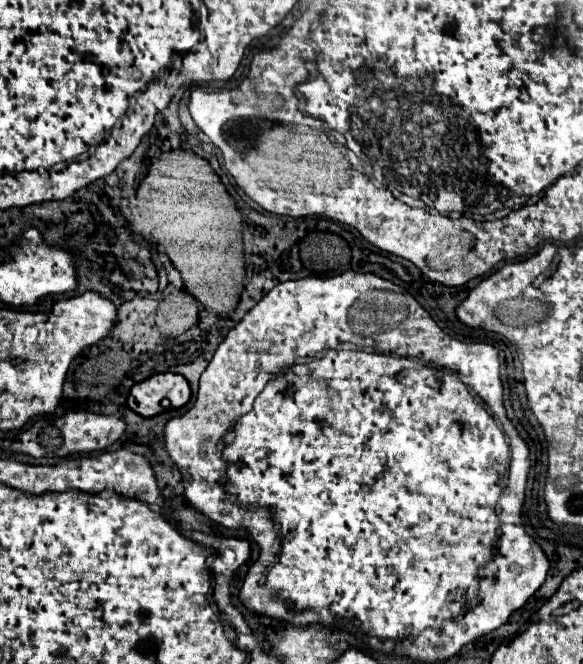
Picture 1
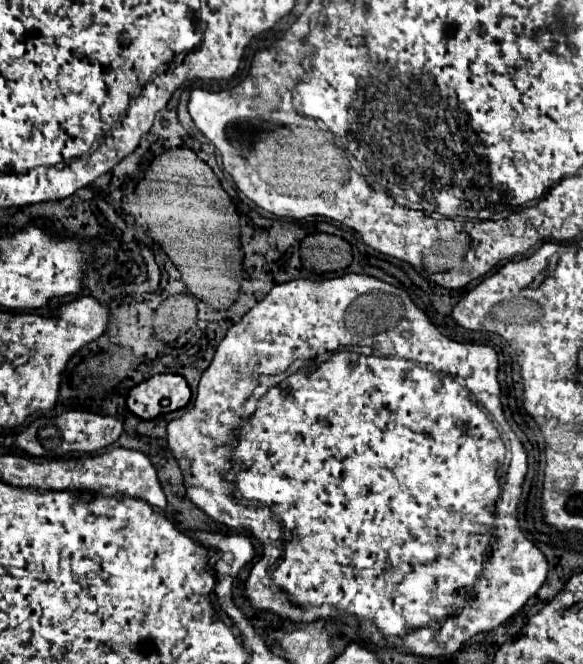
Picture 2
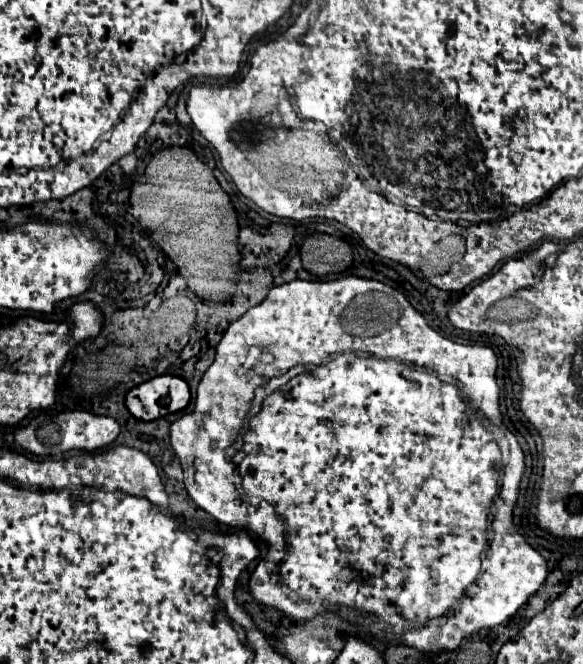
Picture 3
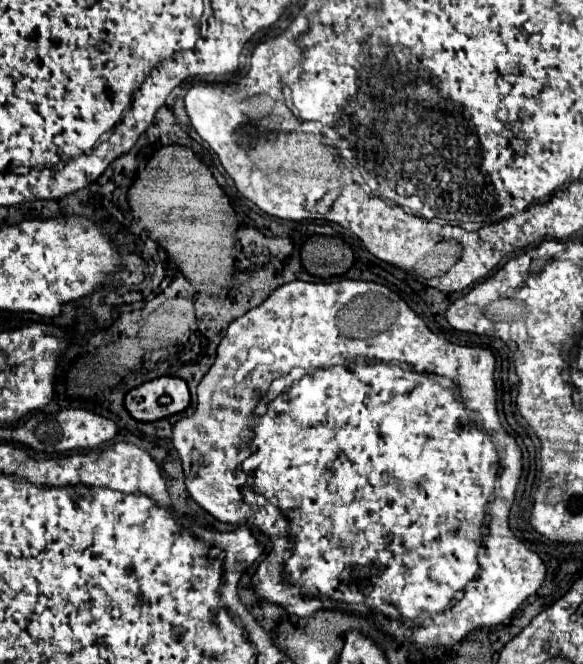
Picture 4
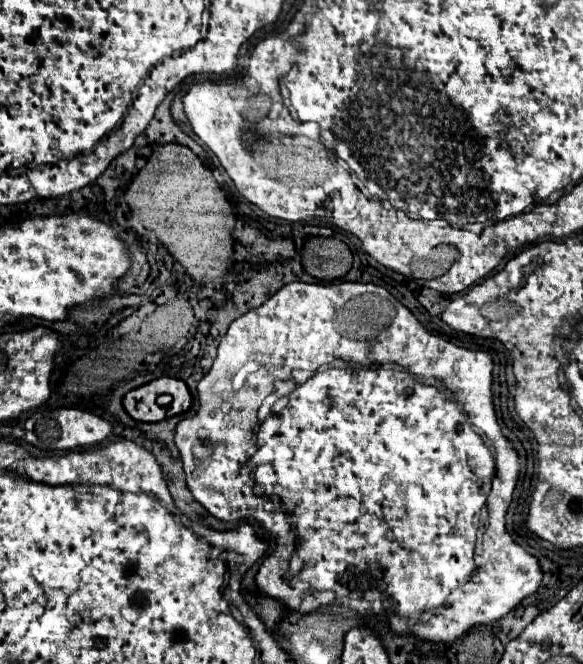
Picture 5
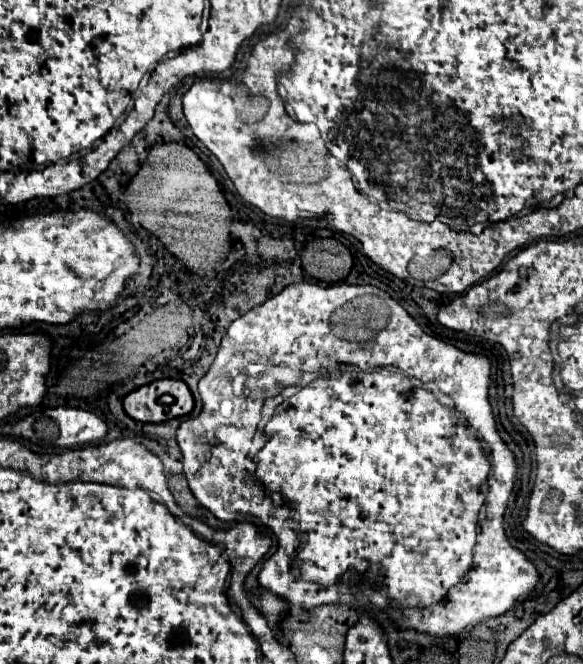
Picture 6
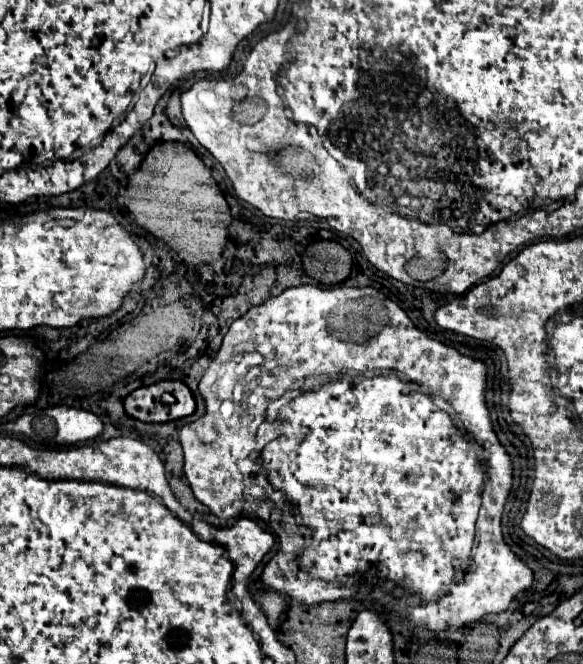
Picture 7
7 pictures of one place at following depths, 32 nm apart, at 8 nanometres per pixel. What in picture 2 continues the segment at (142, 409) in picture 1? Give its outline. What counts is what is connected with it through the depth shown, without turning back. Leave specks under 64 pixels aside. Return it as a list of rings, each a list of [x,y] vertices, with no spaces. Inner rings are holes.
[[[178,374],[152,376],[128,392],[128,410],[142,420],[152,420],[156,416],[180,410],[188,402],[188,382]]]

